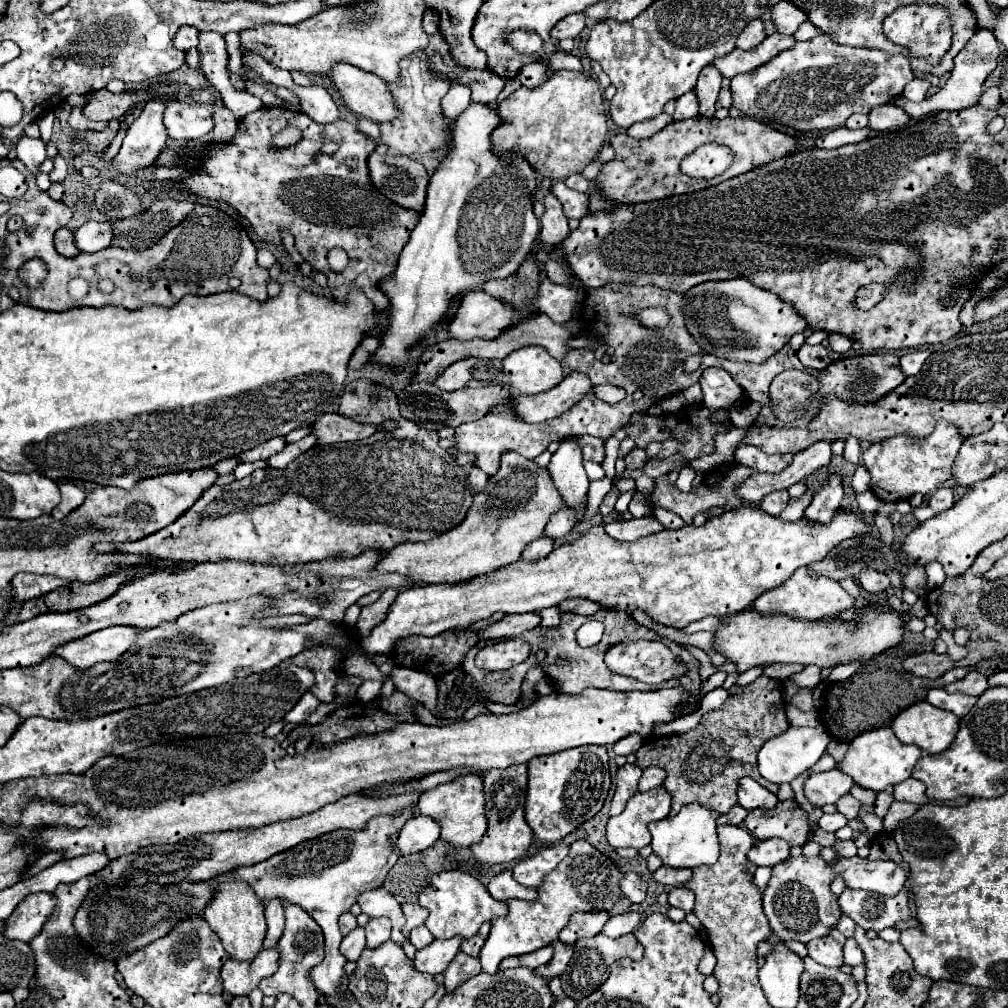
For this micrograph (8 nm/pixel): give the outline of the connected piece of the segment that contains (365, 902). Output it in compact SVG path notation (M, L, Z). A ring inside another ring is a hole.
M378 887L374 891L364 891L358 897L358 905L362 907L362 913L368 917L388 917L392 921L391 940L402 946L406 937L401 932L404 925L404 913L400 909L400 903L384 889Z

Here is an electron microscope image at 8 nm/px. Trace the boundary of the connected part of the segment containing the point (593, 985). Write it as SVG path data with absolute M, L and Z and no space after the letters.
M634 933L630 935L622 935L620 939L610 939L606 935L596 935L596 937L590 937L590 939L580 939L576 941L574 945L574 955L572 955L572 961L568 963L568 969L562 973L562 989L564 989L564 995L574 999L574 1001L580 1001L584 997L588 997L592 991L596 991L610 975L610 965L622 957L630 957L630 959L640 959L644 953L644 947L640 945L640 941L634 937Z

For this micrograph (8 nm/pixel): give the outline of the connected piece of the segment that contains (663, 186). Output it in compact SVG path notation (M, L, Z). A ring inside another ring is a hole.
M692 117L684 121L672 121L670 125L666 125L660 133L656 133L650 139L632 139L626 133L618 133L610 139L610 145L614 147L616 157L602 165L596 177L596 187L602 197L616 201L616 203L642 203L642 201L664 199L670 195L694 193L694 191L718 185L736 175L742 175L746 171L752 171L752 167L766 165L768 161L774 161L774 159L780 159L780 157L786 157L798 151L796 139L772 129L766 123L750 119L750 117L738 117L738 119ZM710 141L716 141L732 149L734 163L728 167L728 171L714 179L692 179L688 175L682 175L680 161L688 153L692 153L692 149L704 143L710 143Z

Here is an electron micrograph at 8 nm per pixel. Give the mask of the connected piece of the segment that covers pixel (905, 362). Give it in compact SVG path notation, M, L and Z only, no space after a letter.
M914 349L910 353L906 353L904 357L900 357L900 371L910 377L916 375L922 369L922 363L926 361L926 357L930 355L928 349Z

